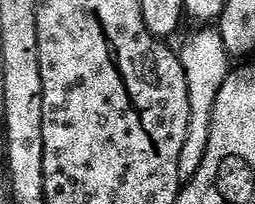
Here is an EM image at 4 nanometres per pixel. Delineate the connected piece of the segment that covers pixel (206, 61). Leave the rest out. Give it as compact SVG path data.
M207 26L195 30L181 51L185 78L189 86L189 134L185 138L185 146L181 150L179 163L180 181L186 182L197 174L201 166L201 158L205 158L205 146L209 146L209 130L213 118L213 106L217 102L217 94L225 82L229 71L229 57L225 50L225 42L221 42L221 34L214 27Z

